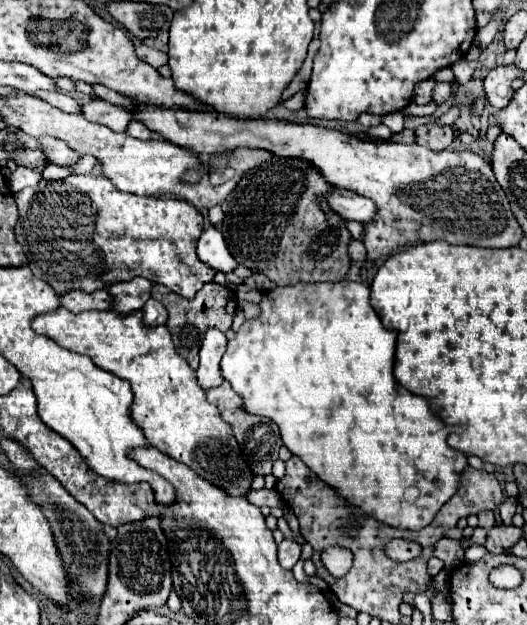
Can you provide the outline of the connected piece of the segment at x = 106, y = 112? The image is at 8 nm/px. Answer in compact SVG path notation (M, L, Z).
M100 98L84 102L80 106L80 114L86 120L90 120L94 124L108 126L110 130L116 130L116 132L124 132L128 122L132 120L128 110L124 110L122 106L114 106L114 104L106 102L106 100L100 100Z

